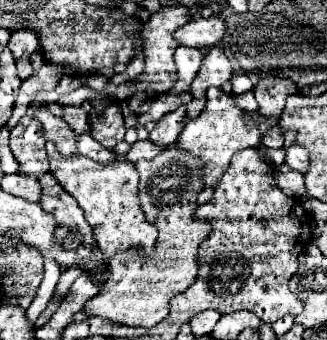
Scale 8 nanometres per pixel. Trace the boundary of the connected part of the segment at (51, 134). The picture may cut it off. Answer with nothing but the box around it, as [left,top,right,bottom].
[36,106,78,156]

